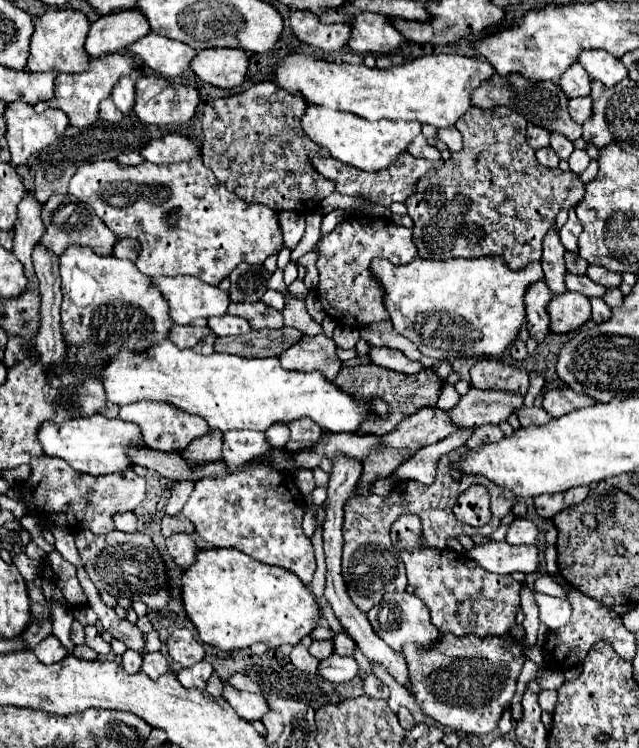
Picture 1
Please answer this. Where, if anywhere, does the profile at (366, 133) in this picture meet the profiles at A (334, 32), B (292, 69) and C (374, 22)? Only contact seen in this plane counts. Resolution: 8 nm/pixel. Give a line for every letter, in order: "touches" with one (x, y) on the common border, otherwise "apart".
A: apart
B: touches (365, 118)
C: apart

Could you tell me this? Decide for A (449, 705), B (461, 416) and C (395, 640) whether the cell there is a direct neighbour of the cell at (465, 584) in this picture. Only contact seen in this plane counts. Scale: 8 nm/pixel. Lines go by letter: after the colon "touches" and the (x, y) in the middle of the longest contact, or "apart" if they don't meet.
A: touches (474, 635)
B: apart
C: touches (429, 613)

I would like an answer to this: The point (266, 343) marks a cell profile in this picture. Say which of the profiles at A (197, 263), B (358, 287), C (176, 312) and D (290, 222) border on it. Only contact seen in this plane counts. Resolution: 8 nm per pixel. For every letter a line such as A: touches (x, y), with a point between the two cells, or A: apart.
A: apart
B: apart
C: apart
D: apart

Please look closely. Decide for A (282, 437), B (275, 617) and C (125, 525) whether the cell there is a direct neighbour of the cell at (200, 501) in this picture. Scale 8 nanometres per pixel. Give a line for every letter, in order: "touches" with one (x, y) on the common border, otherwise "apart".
A: touches (267, 439)
B: touches (263, 562)
C: apart

